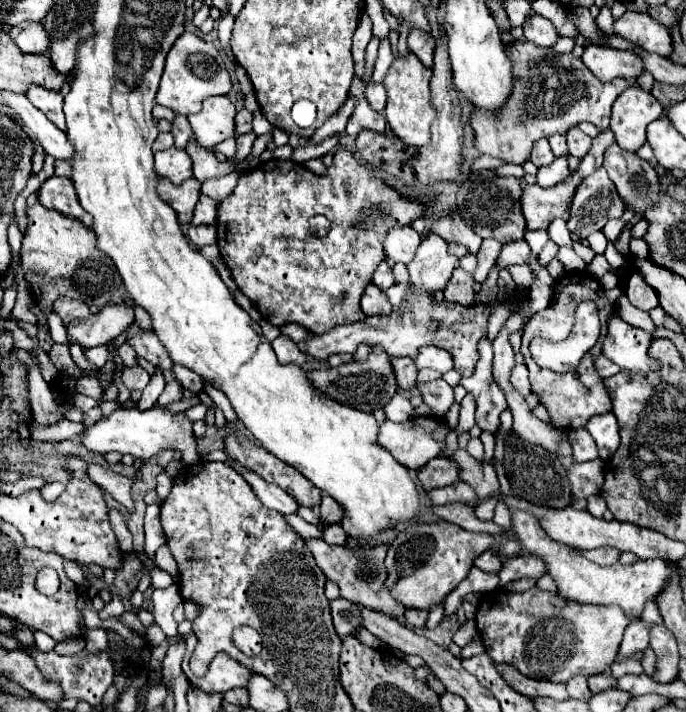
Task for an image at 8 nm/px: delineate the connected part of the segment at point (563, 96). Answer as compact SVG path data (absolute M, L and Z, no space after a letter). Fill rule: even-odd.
M511 41L505 51L513 65L513 89L507 103L497 113L483 111L479 107L471 111L477 151L505 163L525 163L529 159L531 143L553 133L565 135L571 127L585 121L593 123L599 131L607 131L611 105L619 93L631 85L631 81L623 79L601 83L595 75L591 75L581 59L537 47L531 41Z

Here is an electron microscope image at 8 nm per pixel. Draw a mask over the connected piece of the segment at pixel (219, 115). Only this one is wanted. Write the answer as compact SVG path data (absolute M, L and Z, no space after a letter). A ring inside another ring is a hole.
M207 97L203 109L189 117L195 139L213 149L217 143L235 137L235 105L229 97Z

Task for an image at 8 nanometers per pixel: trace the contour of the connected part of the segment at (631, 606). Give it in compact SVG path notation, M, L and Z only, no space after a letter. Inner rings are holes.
M511 511L513 513L513 537L517 543L523 545L527 553L535 553L547 563L549 575L555 579L559 591L557 595L565 599L573 599L579 603L597 603L597 605L619 605L623 611L635 619L641 615L643 605L647 599L653 599L663 585L667 583L669 569L663 559L647 559L647 561L635 561L633 565L609 565L599 567L587 559L583 559L573 547L559 545L553 539L547 539L545 531L539 529L539 521L531 513L523 511Z

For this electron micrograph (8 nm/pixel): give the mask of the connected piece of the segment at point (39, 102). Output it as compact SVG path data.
M29 87L27 93L29 101L47 115L51 123L55 123L61 131L67 131L65 127L65 115L63 115L63 95L57 91L47 91L43 87Z

